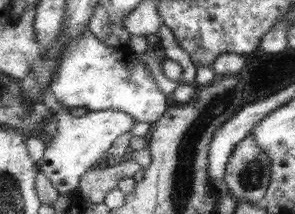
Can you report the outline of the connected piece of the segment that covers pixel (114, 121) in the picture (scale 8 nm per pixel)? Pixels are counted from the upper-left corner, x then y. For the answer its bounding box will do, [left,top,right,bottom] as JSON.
[38,88,134,194]

